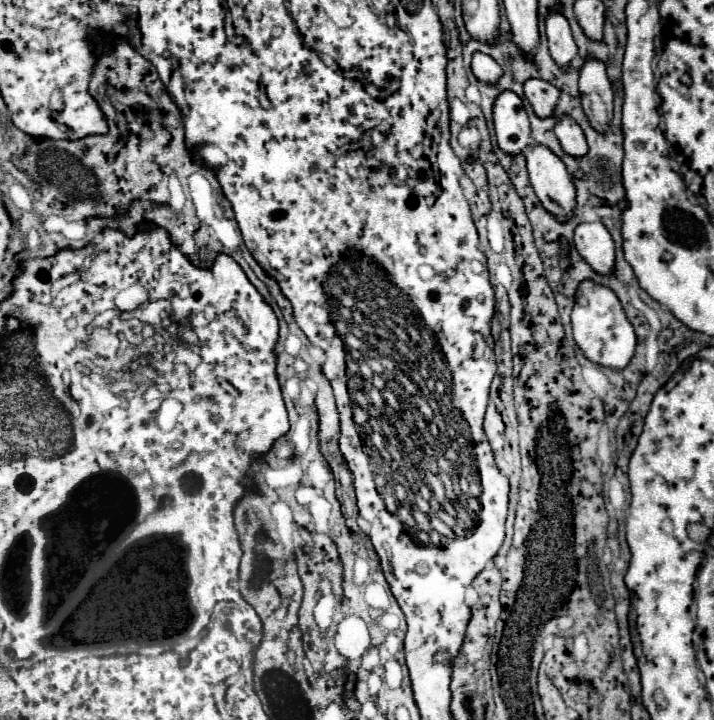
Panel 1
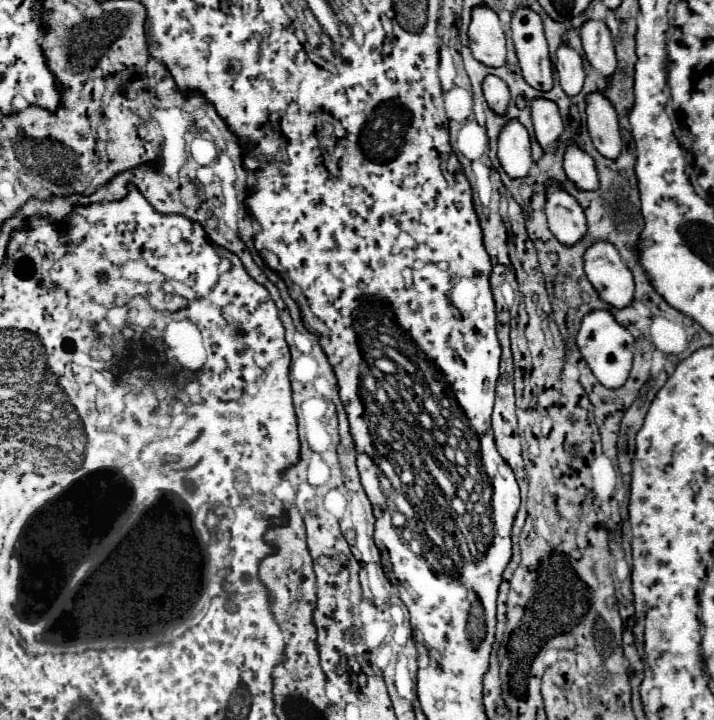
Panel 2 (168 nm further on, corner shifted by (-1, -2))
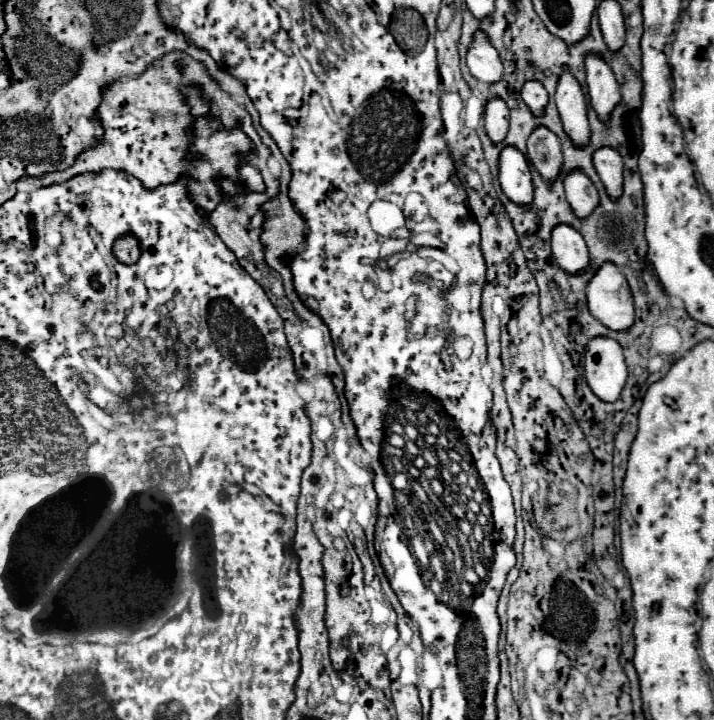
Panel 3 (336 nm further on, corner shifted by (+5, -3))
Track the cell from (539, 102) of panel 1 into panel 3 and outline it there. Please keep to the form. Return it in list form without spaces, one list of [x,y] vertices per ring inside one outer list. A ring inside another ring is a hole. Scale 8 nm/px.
[[[537,127],[531,133],[527,141],[527,157],[543,179],[555,181],[559,177],[563,165],[561,141],[547,127]]]

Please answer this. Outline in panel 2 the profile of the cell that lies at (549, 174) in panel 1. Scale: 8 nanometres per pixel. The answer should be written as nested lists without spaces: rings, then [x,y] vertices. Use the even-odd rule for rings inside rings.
[[[547,180],[545,212],[549,230],[563,244],[575,244],[587,230],[583,208],[569,192],[563,192],[563,184],[557,180]]]

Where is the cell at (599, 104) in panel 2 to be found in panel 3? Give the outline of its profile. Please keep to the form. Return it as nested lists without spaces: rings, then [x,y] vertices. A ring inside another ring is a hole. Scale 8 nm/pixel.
[[[603,147],[603,149],[595,151],[593,163],[595,163],[595,171],[597,171],[601,183],[605,185],[605,191],[609,193],[609,197],[613,201],[617,201],[623,193],[623,159],[621,159],[621,155],[611,147]]]

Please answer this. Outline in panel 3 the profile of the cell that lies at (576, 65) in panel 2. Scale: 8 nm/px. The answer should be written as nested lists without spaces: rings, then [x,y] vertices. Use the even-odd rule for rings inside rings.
[[[569,71],[561,73],[557,93],[555,93],[555,103],[559,109],[563,129],[569,135],[569,139],[577,147],[585,147],[589,143],[589,137],[591,137],[585,95]]]

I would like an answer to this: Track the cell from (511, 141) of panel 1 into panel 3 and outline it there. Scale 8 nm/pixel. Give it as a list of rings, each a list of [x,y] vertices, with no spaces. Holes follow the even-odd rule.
[[[505,147],[499,161],[499,183],[503,193],[517,205],[533,203],[531,171],[525,155],[515,147]]]

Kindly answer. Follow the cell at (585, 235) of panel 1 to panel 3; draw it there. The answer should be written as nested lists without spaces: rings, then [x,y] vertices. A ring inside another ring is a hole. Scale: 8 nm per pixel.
[[[603,263],[587,285],[591,315],[607,329],[625,331],[635,321],[633,297],[625,275],[613,265]]]

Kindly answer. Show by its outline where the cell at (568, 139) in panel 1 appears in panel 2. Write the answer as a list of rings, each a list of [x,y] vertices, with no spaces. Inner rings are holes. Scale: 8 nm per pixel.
[[[567,144],[563,166],[565,166],[569,180],[573,180],[577,184],[577,188],[597,190],[599,180],[597,180],[597,172],[595,172],[595,162],[577,144]]]

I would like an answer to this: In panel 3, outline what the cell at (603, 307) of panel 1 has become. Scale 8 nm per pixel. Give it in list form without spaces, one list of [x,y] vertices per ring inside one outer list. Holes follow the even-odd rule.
[[[605,337],[591,339],[585,353],[585,377],[601,401],[617,401],[627,381],[627,365],[619,343]]]

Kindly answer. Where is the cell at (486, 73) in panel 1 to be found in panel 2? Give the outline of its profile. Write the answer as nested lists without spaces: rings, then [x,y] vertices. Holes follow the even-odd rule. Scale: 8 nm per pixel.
[[[487,74],[483,78],[483,94],[485,94],[485,100],[493,112],[503,114],[507,110],[509,88],[507,88],[507,84],[503,84],[503,80],[499,80],[499,76]]]

